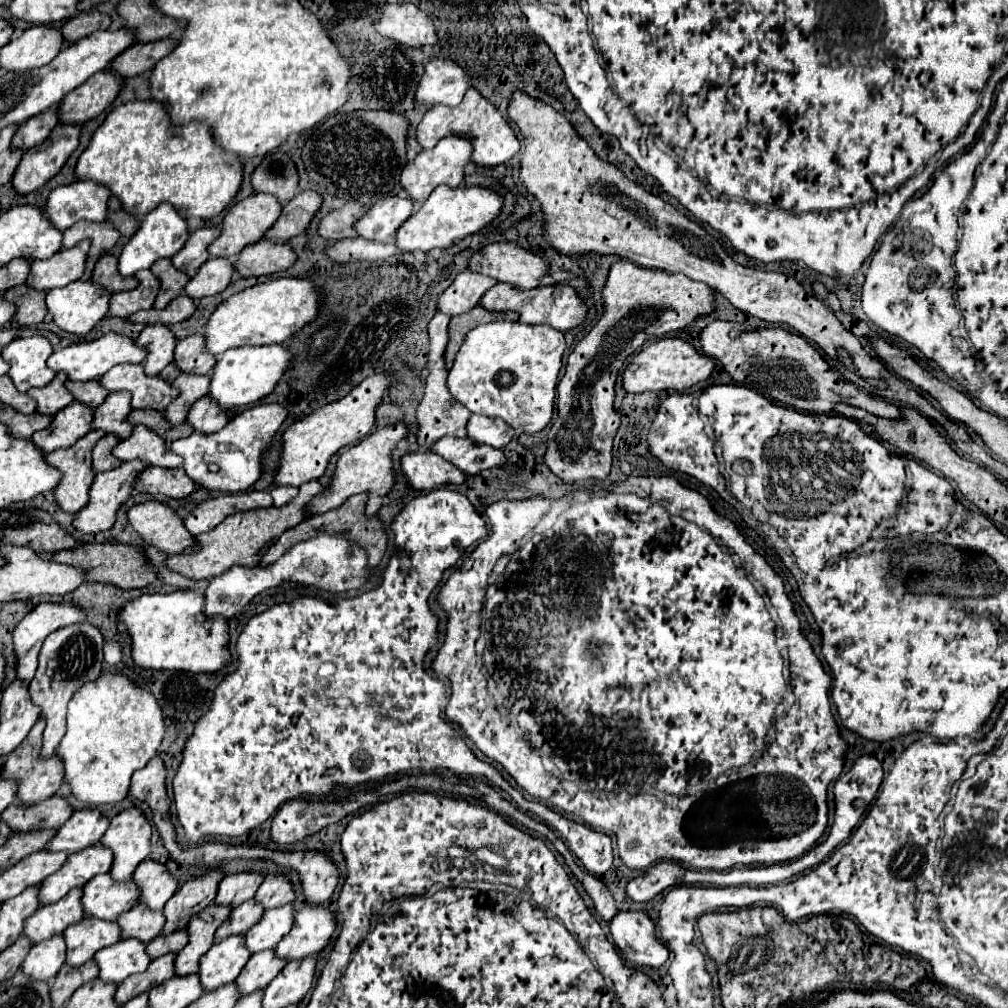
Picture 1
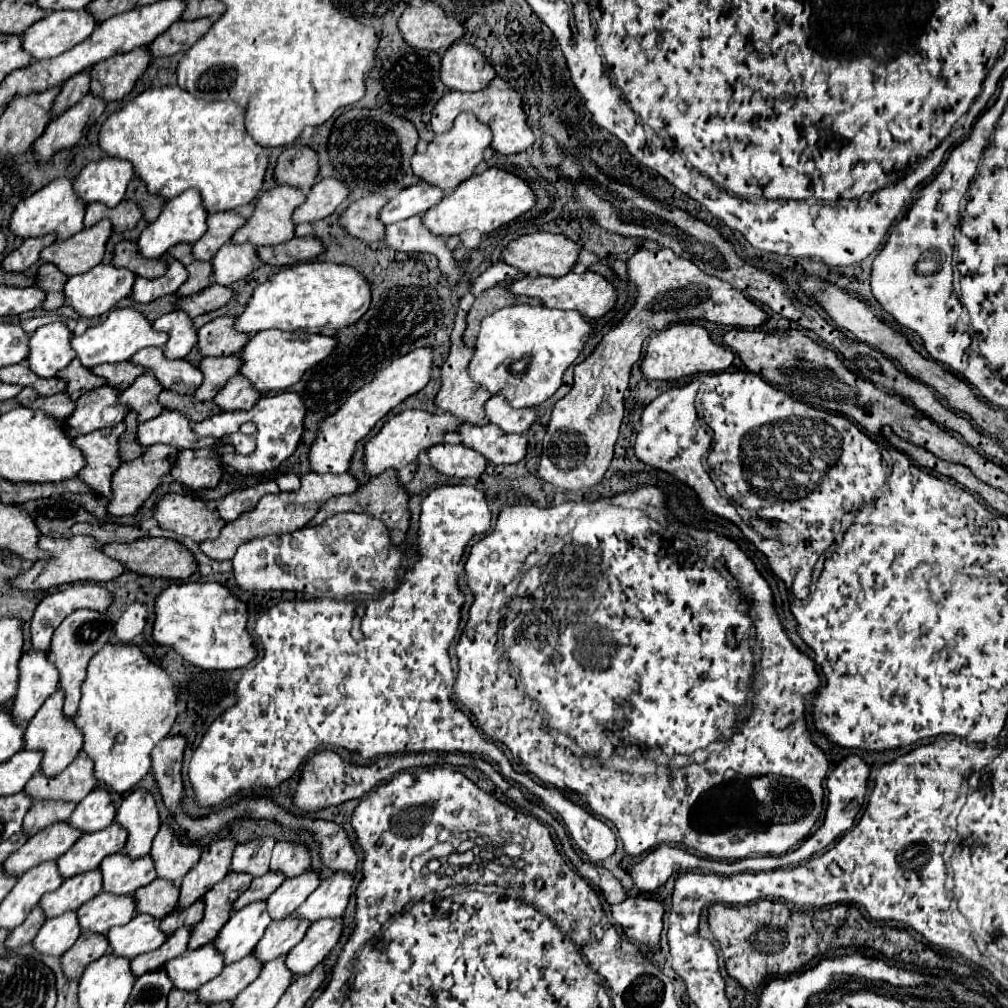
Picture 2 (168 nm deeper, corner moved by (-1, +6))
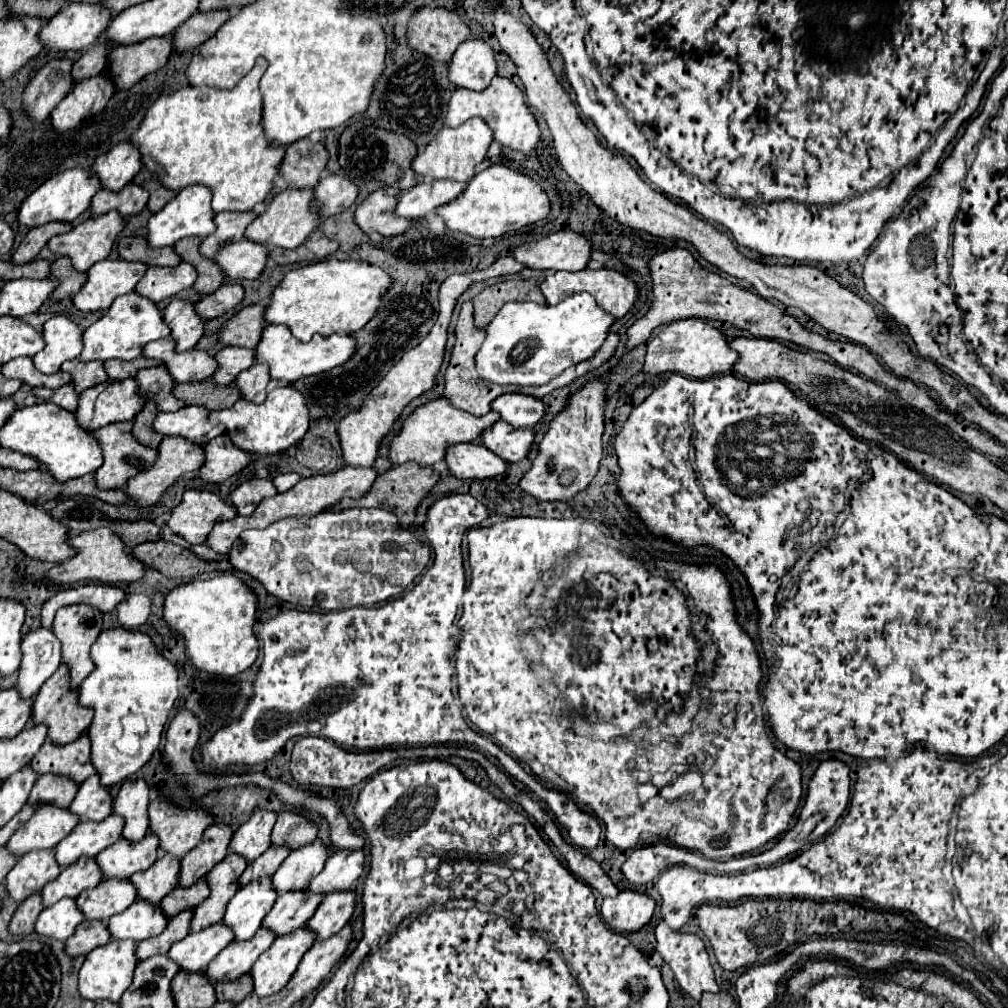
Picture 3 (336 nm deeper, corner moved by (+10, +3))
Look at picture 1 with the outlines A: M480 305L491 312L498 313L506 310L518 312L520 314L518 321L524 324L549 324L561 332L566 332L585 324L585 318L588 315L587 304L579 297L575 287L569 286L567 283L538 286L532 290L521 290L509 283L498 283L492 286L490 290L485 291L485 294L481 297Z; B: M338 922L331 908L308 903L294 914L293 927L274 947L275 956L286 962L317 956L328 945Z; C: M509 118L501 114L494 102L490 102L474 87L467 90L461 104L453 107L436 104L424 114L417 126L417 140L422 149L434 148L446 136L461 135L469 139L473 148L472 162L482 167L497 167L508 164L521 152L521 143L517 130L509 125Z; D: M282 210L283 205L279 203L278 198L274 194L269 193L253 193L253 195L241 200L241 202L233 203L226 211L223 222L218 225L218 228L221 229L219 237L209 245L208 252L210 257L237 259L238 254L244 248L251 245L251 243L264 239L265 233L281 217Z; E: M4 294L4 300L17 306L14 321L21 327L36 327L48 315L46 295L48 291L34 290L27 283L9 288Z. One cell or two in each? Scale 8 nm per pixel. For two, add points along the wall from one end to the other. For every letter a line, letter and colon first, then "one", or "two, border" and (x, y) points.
A: one
B: one
C: one
D: one
E: one

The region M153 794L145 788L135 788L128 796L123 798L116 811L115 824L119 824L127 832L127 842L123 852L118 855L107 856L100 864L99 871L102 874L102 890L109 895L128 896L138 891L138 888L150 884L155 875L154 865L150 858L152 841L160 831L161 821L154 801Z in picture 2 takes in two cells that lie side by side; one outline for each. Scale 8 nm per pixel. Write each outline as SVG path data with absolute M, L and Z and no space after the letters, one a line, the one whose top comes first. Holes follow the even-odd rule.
M147 787L135 788L123 798L116 811L115 824L127 832L123 852L131 860L150 855L152 841L162 825L152 796Z
M118 852L102 860L98 870L102 874L103 892L115 896L134 894L157 879L150 855L131 860L125 852Z

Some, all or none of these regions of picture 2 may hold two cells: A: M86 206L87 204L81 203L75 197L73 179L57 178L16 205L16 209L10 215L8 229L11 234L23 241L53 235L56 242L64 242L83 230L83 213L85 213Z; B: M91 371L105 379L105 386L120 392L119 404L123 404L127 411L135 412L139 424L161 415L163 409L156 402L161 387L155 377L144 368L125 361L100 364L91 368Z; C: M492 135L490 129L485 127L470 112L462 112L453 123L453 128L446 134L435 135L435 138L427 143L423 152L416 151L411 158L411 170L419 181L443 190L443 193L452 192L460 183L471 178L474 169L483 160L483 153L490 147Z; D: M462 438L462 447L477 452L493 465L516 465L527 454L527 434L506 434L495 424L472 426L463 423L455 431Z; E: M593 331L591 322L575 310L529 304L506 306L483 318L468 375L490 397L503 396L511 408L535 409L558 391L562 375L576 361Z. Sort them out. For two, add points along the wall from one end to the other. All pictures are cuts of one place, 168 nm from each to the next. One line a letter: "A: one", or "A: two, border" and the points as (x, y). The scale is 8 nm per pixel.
A: one
B: two, border (146, 373), (143, 372), (120, 392)
C: one
D: one
E: one

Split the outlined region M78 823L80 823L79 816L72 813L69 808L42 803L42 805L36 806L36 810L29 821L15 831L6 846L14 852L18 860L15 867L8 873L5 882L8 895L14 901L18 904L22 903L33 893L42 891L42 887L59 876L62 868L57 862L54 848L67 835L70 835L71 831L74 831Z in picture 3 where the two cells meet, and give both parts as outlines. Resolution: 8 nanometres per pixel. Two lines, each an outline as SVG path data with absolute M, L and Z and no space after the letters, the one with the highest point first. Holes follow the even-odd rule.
M42 803L36 806L33 816L15 831L6 844L16 857L29 851L54 849L77 824L79 816L69 808Z
M54 849L34 850L25 853L18 857L17 864L6 877L6 889L8 895L14 899L18 904L27 900L33 893L42 891L42 887L45 887L47 883L56 879L61 873L61 865L57 862Z

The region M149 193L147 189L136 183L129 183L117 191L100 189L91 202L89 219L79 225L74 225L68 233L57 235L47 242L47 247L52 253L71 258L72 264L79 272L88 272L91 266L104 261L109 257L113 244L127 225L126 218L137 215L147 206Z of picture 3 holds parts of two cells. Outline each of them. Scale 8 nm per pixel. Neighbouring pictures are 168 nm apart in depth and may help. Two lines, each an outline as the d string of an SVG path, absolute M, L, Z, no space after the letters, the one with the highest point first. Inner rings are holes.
M133 182L117 191L102 188L93 196L90 215L97 217L109 211L119 211L123 217L133 217L147 206L148 199L148 190Z
M109 211L104 215L85 219L79 225L74 225L73 230L68 233L57 235L47 242L47 247L52 253L58 253L59 256L71 258L72 264L79 272L88 272L91 266L104 261L109 257L113 244L127 225L126 217L119 214L119 211Z

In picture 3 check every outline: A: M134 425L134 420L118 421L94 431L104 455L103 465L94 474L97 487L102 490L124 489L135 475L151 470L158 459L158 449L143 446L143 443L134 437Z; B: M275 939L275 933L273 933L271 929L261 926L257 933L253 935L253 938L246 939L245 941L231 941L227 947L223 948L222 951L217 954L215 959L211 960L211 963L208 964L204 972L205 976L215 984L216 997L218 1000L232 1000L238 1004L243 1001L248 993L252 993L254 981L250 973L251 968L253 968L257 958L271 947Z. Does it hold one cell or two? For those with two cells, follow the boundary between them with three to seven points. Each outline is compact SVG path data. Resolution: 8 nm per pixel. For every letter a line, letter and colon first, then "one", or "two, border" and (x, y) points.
A: one
B: two, border (249, 972), (247, 971), (233, 980), (219, 980), (215, 984)

